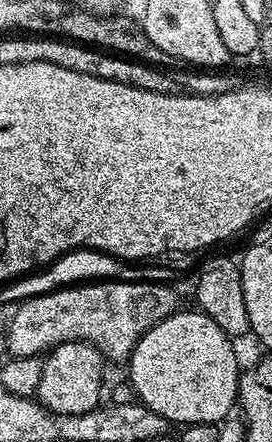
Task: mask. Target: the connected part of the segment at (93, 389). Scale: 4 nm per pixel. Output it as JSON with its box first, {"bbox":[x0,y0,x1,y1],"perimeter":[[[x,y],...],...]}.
{"bbox":[35,342,104,414],"perimeter":[[[63,342],[47,351],[43,359],[42,380],[38,380],[35,397],[51,414],[85,414],[101,405],[100,389],[104,386],[103,354],[82,342]]]}

